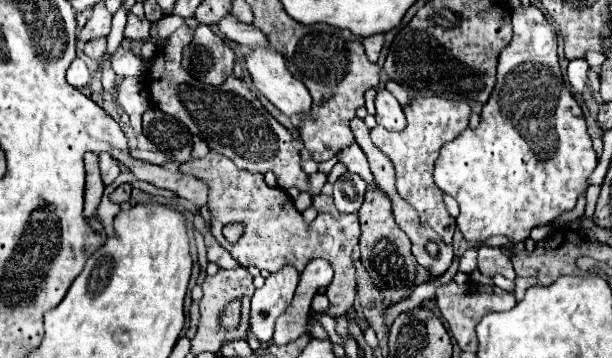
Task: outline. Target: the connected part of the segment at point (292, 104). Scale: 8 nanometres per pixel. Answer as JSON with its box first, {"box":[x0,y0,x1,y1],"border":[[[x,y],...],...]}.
{"box":[246,48,312,118],"border":[[[270,48],[270,50],[252,50],[252,52],[246,54],[246,68],[248,68],[250,76],[252,76],[254,86],[256,86],[282,114],[286,114],[286,116],[290,116],[290,118],[300,118],[300,116],[304,116],[304,114],[310,112],[312,98],[310,98],[310,94],[308,94],[308,88],[288,72],[288,68],[286,68],[284,58],[282,58],[280,52],[276,52],[274,48]]]}

